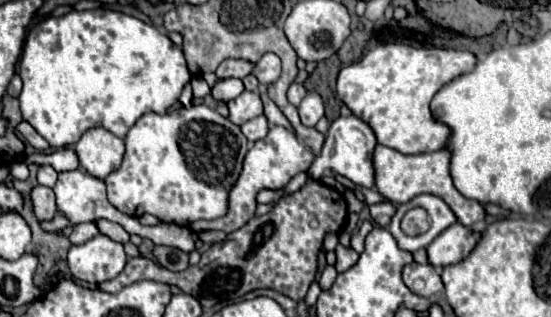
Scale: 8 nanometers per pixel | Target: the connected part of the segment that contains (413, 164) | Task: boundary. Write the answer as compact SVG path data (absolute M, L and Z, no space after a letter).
M378 144L374 148L374 156L372 156L372 164L374 164L374 180L376 180L376 188L378 192L394 202L394 204L404 204L410 202L414 196L418 194L434 194L440 196L458 216L458 222L468 226L472 222L480 222L484 220L484 208L480 202L476 200L466 200L452 184L450 178L450 152L446 148L438 150L438 152L428 152L428 154L414 154L414 156L406 156L398 150L392 150L388 146Z

